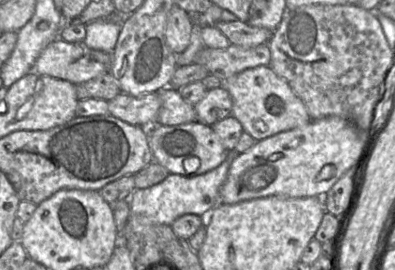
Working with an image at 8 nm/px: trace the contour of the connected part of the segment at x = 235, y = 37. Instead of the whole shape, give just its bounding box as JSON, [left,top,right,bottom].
[214,19,274,48]

